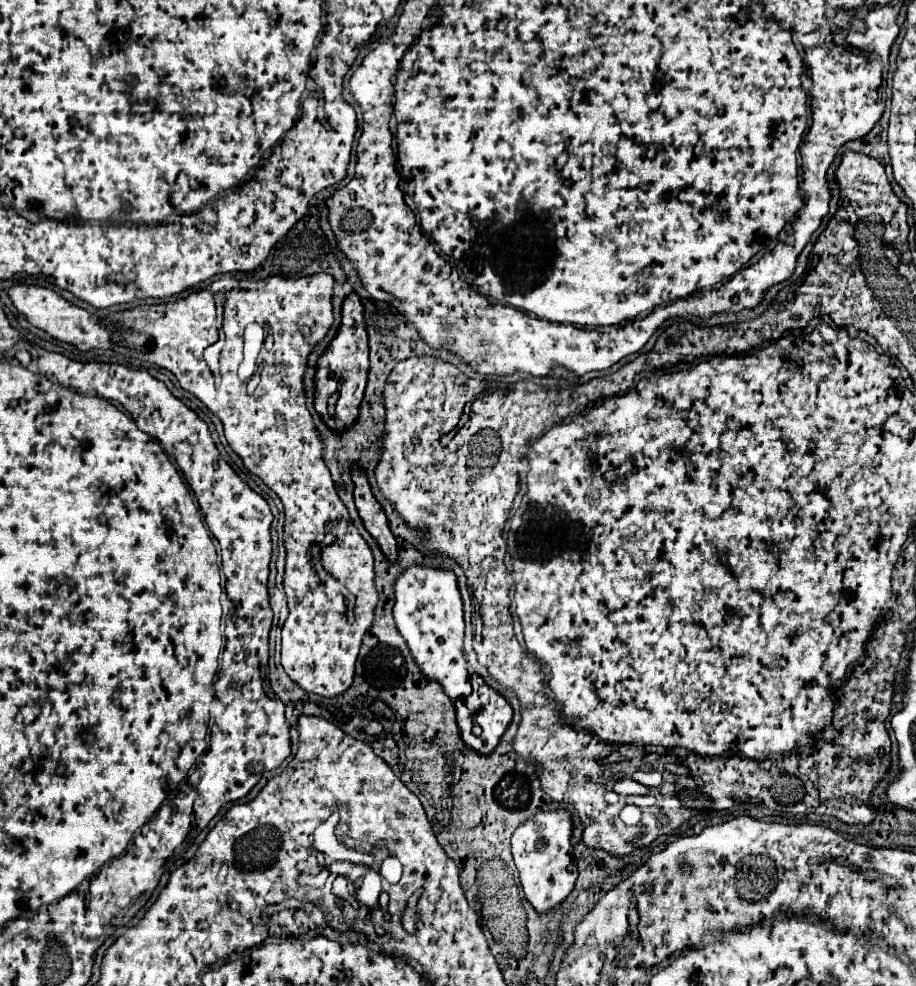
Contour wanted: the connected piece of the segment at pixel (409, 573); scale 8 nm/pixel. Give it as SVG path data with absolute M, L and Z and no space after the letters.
M411 565L395 579L395 623L409 645L411 655L419 663L425 677L443 685L445 693L455 701L471 693L467 661L463 655L463 601L453 571Z

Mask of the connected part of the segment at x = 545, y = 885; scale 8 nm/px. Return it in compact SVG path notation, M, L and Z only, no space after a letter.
M551 809L529 817L515 829L511 837L511 853L519 869L525 899L535 907L537 913L545 913L547 909L559 905L573 891L577 871L571 871L573 867L571 833L573 833L571 813L567 809Z

